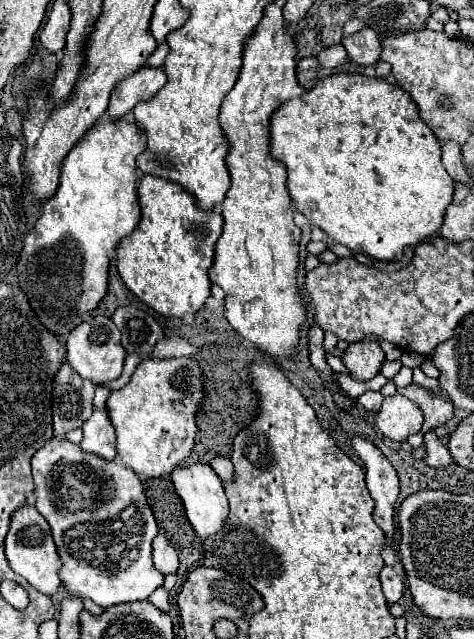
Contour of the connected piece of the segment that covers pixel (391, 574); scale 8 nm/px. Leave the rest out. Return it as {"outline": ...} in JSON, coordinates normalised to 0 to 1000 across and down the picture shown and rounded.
{"outline":[[[812,886],[804,892],[804,914],[808,914],[808,930],[816,942],[821,945],[842,942],[842,936],[850,933],[850,908],[829,886]]]}

